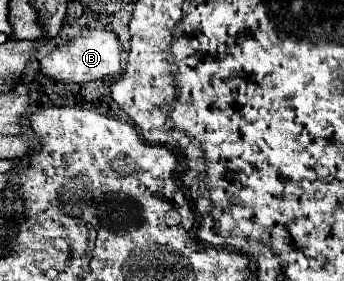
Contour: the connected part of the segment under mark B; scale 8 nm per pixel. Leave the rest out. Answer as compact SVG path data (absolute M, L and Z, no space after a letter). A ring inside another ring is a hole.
M93 29L87 35L71 39L65 47L53 49L41 61L41 71L51 79L69 81L69 83L87 83L87 81L95 81L95 79L119 79L123 75L119 53L121 53L119 41L117 41L117 35L113 35L113 31ZM115 67L119 67L119 75L117 77L107 77L109 71L111 73L115 71Z

